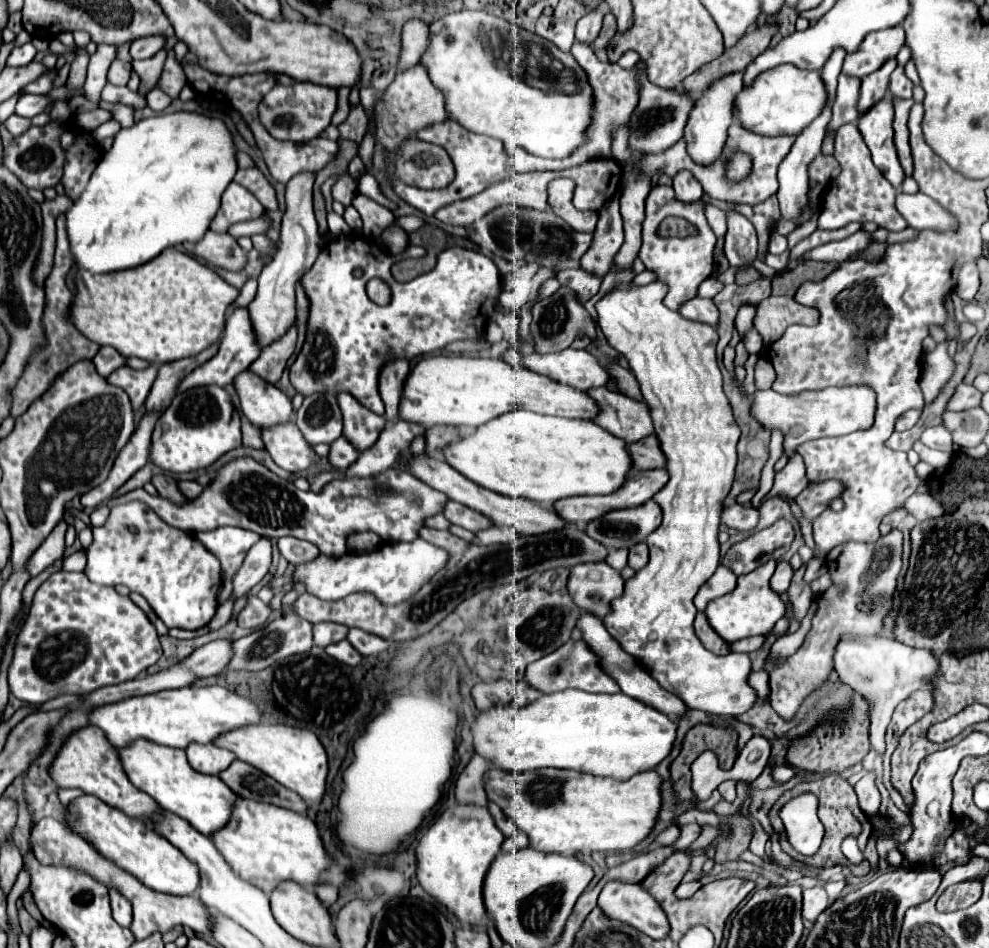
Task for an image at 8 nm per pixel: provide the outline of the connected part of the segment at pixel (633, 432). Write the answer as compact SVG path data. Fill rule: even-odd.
M605 386L589 390L587 394L595 398L601 408L595 422L605 430L611 430L613 436L619 436L631 444L655 434L651 408L647 408L647 402L633 400L621 392L611 392Z

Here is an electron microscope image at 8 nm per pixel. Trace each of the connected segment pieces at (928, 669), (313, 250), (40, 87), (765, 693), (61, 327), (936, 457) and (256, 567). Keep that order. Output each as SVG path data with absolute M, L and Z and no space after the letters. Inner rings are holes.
M843 636L835 652L835 672L869 704L871 750L883 754L885 728L895 706L909 698L913 692L925 686L933 686L935 676L939 674L939 660L929 650L905 646L891 636Z
M297 174L287 182L287 210L283 214L279 248L269 264L259 274L259 290L255 300L249 304L249 314L257 330L261 346L271 344L279 338L295 320L295 286L305 272L311 270L319 256L319 234L317 220L313 214L313 182L315 174Z
M57 68L45 72L43 76L39 76L35 82L29 82L21 92L23 94L49 94L53 90L53 82L57 78Z
M765 670L758 672L753 671L749 677L749 684L755 688L759 700L761 700L763 704L767 704L767 702L769 702L770 692L768 673Z
M61 214L57 218L57 248L55 248L55 264L51 274L45 280L45 294L47 294L47 306L45 306L45 314L43 314L43 326L45 326L45 336L47 336L47 346L43 350L39 350L27 364L23 376L19 378L17 386L13 388L13 408L11 408L11 416L17 418L21 416L33 400L37 400L55 380L57 374L65 372L71 364L79 362L81 358L91 360L97 352L99 346L95 342L91 342L89 338L85 338L77 326L71 322L71 302L73 302L73 292L67 288L67 274L71 270L71 256L69 256L69 242L67 242L67 234L65 234L65 216Z
M913 444L913 450L919 454L919 458L923 462L931 464L933 468L945 468L949 464L949 460L951 460L951 454L939 452L939 450L931 450L931 448L923 446L923 444Z
M261 538L247 554L241 570L233 576L233 598L243 598L253 586L257 586L271 564L271 542L267 538Z

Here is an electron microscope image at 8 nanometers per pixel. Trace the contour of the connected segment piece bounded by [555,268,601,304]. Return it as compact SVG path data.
M581 268L577 270L561 270L561 272L555 272L555 278L569 286L571 290L575 290L577 298L581 304L587 304L599 290L599 284L601 284L601 278L599 276L593 276L593 274L587 274L583 272Z

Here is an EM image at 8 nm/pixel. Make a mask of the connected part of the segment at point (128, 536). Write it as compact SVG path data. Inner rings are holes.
M129 502L125 506L111 508L107 522L99 528L93 528L93 544L83 548L83 552L87 556L85 576L91 582L111 588L123 584L131 592L141 594L167 628L199 630L207 626L207 622L213 618L217 610L217 590L221 586L219 560L215 560L215 556L195 540L195 536L179 528L167 526L161 518L157 518L153 510L149 510L141 502ZM129 526L135 526L137 534L131 534Z

